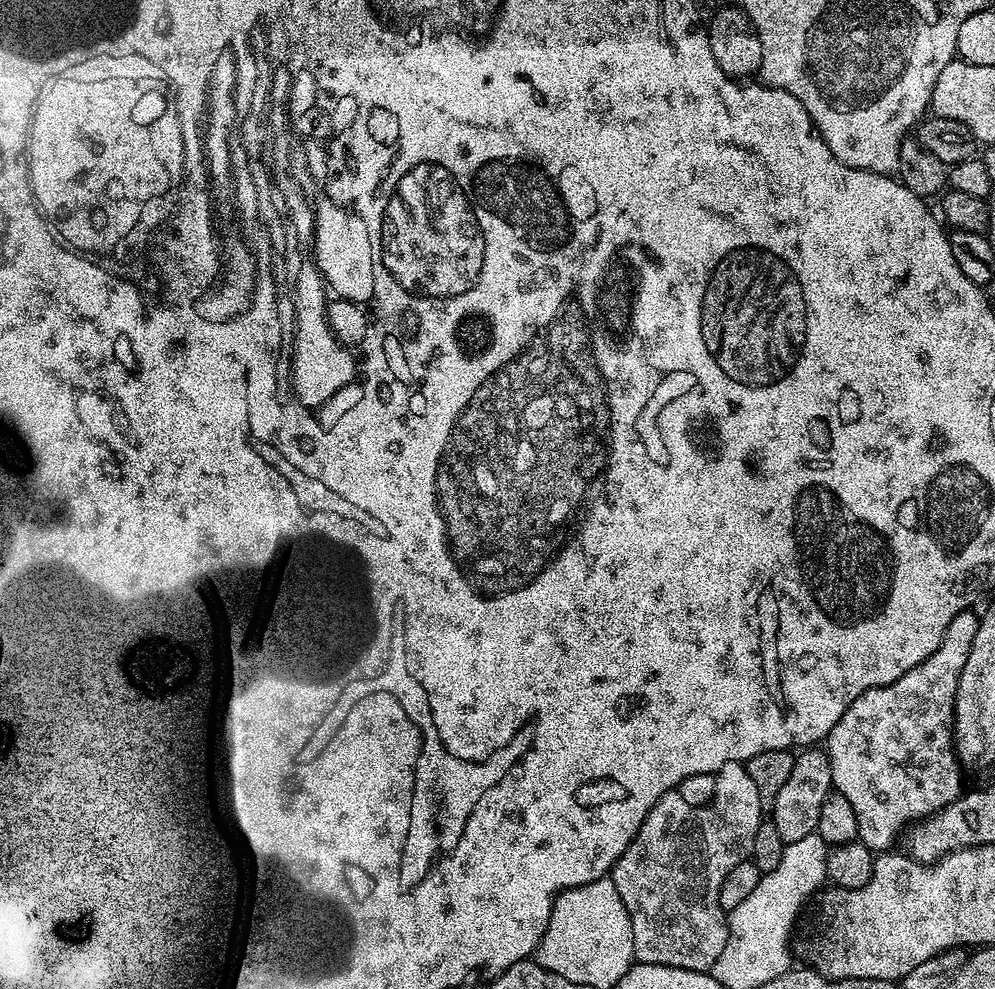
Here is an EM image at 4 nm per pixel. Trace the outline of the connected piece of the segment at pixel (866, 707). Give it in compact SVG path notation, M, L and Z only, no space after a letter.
M975 611L958 613L954 622L946 626L946 634L942 634L942 642L938 642L938 650L934 650L930 658L914 666L914 670L906 670L902 678L858 694L858 698L850 702L842 718L838 718L834 730L830 730L826 737L832 787L844 795L850 806L854 806L859 843L870 849L891 849L895 845L892 843L899 836L901 839L909 825L950 806L950 802L962 794L962 765L952 743L952 703L956 697L956 683L962 674L962 666L966 666L966 654L970 654L970 642L974 642L977 623Z

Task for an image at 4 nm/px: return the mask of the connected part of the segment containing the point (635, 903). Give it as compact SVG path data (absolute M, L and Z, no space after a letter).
M741 761L726 762L726 766L722 766L719 772L715 773L716 793L710 798L710 803L702 807L692 807L690 802L686 802L686 798L680 796L679 791L673 790L667 792L664 797L650 810L650 814L643 820L642 826L639 828L638 834L633 838L630 846L623 851L622 858L615 863L610 873L610 879L618 890L619 897L622 898L623 905L626 906L628 916L631 922L631 929L634 935L634 958L642 964L650 965L666 965L675 968L690 969L695 972L709 971L714 962L718 960L719 954L726 946L726 938L728 937L727 913L724 913L721 906L721 888L722 881L726 878L726 874L730 874L734 870L734 866L738 866L739 862L748 860L753 852L754 837L758 834L758 826L762 819L762 805L760 803L760 795L758 794L758 786L754 786L754 782L750 778L747 767Z

